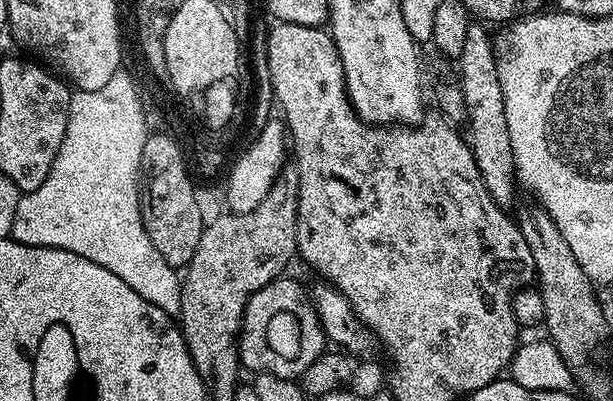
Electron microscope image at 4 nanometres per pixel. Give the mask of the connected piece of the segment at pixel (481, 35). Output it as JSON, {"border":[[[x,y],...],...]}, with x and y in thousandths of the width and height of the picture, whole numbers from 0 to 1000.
{"border":[[[767,55],[762,72],[762,102],[755,110],[755,132],[749,150],[752,200],[749,214],[759,254],[759,297],[765,307],[762,354],[772,374],[775,411],[788,441],[788,461],[794,481],[809,501],[812,516],[824,521],[837,496],[837,456],[840,459],[840,419],[837,374],[834,372],[834,332],[827,322],[827,282],[821,252],[821,222],[811,180],[811,137],[806,105],[799,97],[793,70],[783,55]]]}

